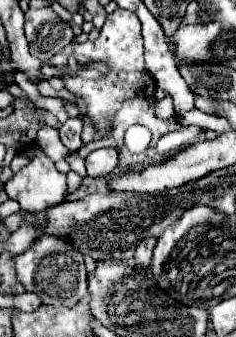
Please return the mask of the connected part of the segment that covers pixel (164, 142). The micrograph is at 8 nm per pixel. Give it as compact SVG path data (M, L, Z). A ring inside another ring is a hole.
M188 126L169 132L158 140L155 147L157 153L167 155L175 149L191 145L199 139L201 132L202 129L198 126Z

